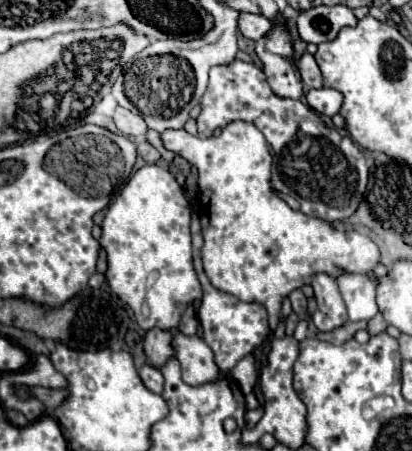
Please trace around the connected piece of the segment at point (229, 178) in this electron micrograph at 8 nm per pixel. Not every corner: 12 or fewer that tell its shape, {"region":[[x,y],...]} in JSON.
{"region":[[247,121],[161,133],[209,197],[215,289],[266,308],[311,273],[369,273],[377,245],[293,211]]}

